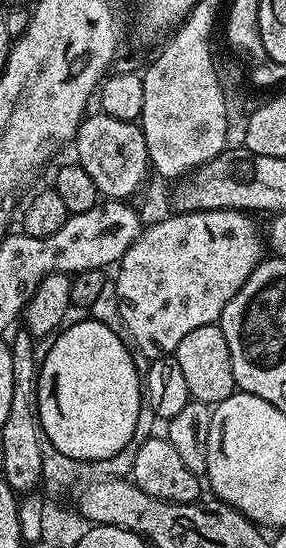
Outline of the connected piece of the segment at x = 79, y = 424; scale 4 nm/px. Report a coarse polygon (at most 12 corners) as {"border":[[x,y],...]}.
{"border":[[94,317],[41,355],[38,422],[77,462],[115,455],[140,366]]}

